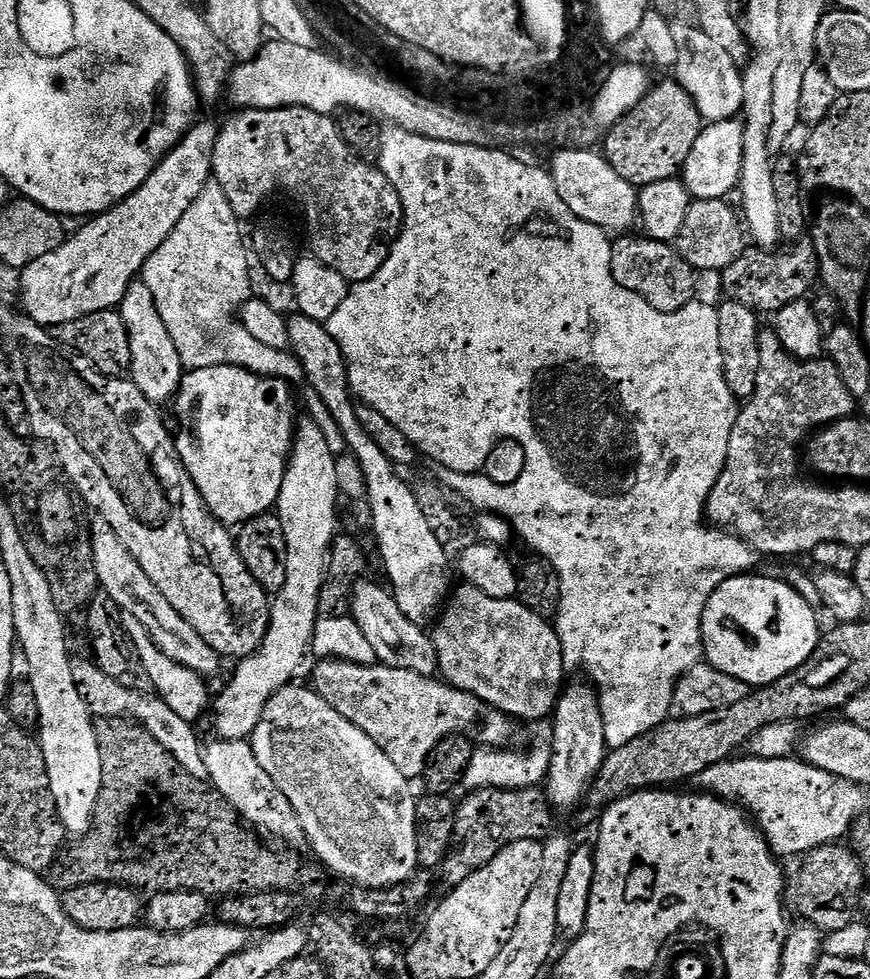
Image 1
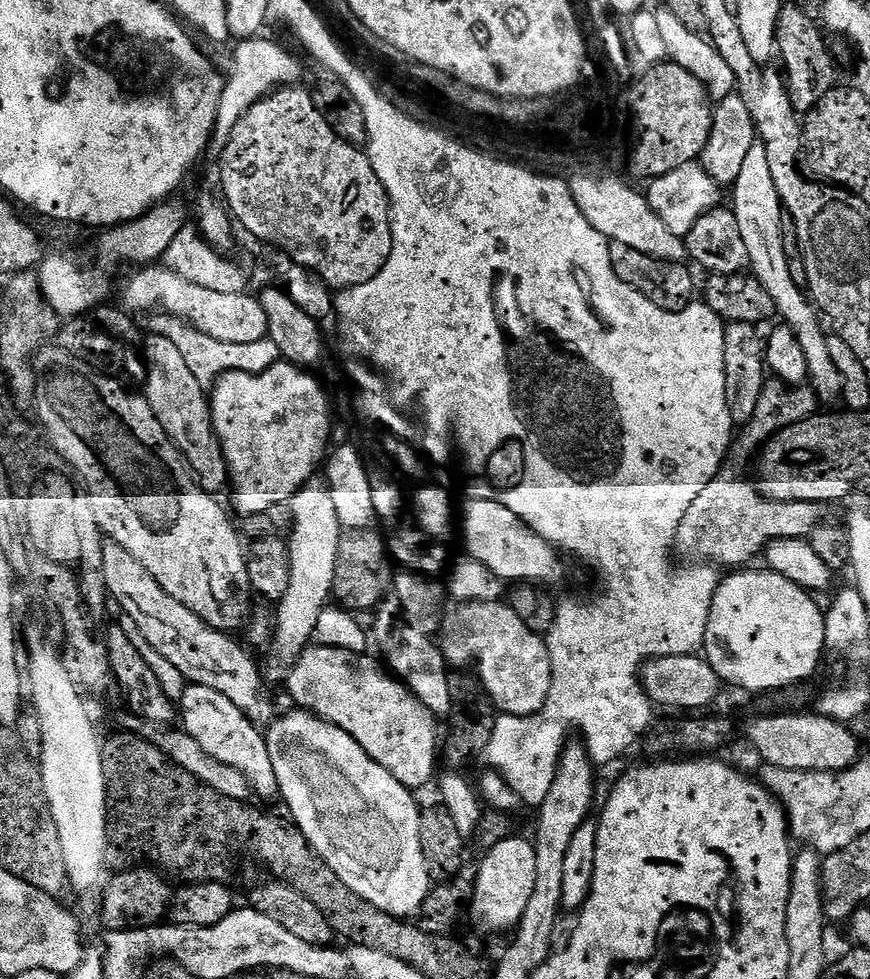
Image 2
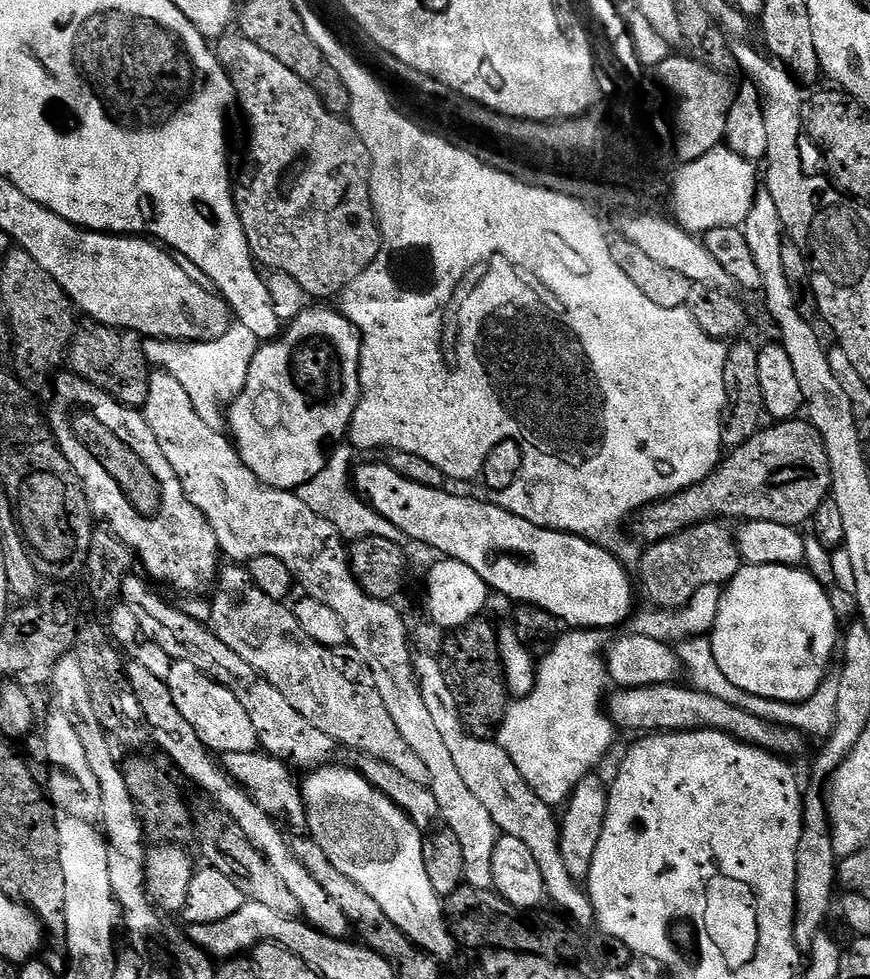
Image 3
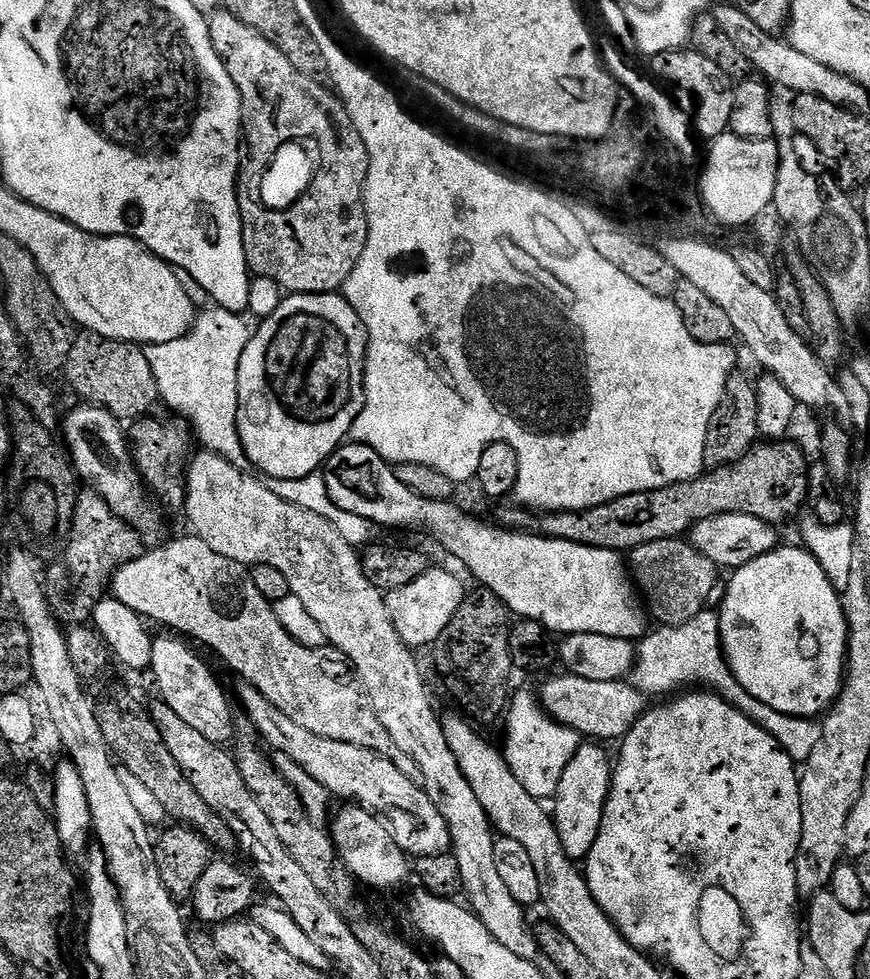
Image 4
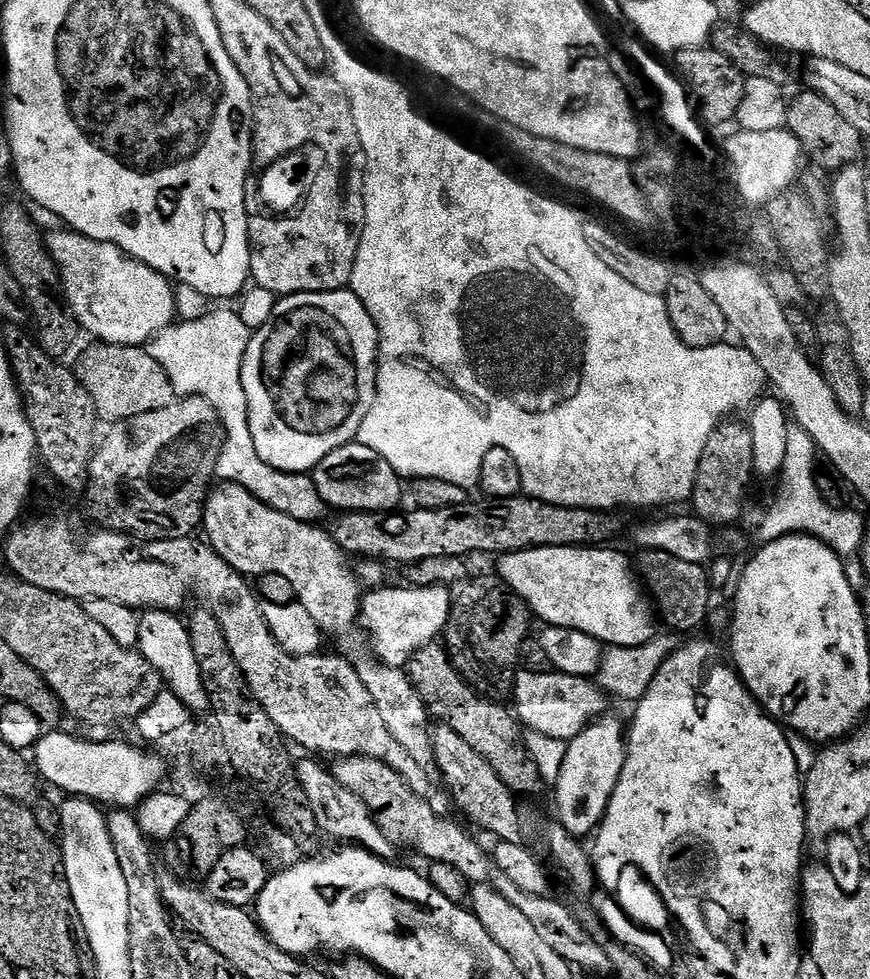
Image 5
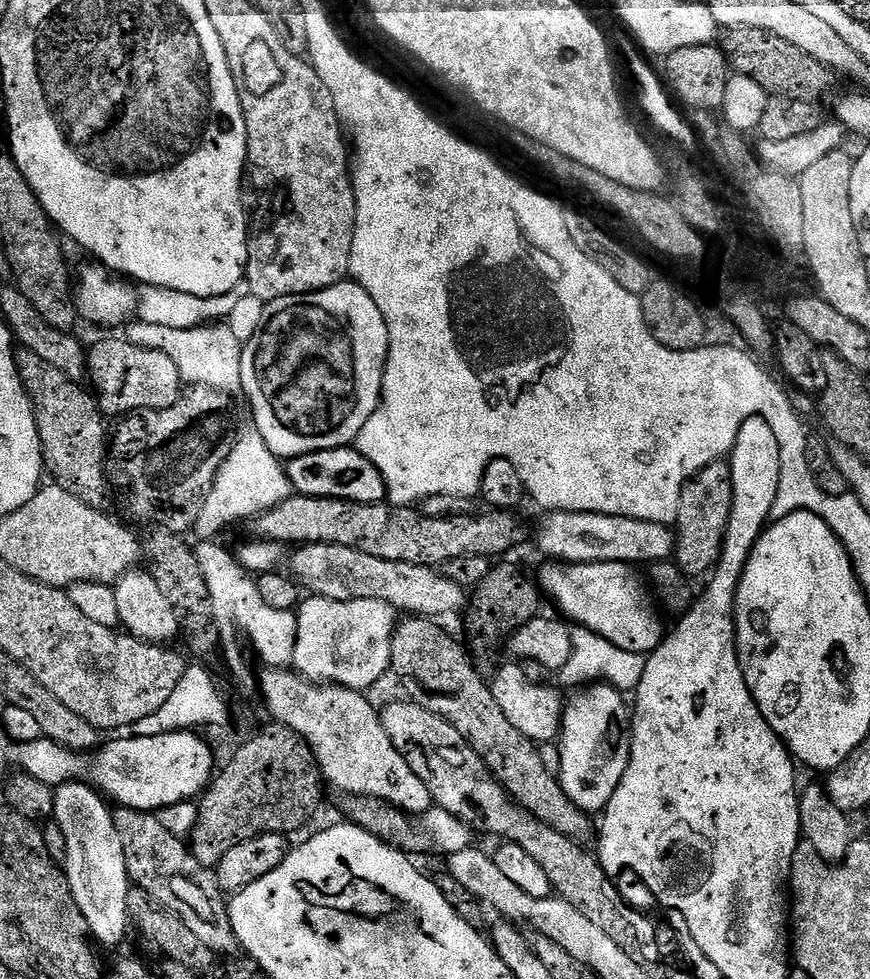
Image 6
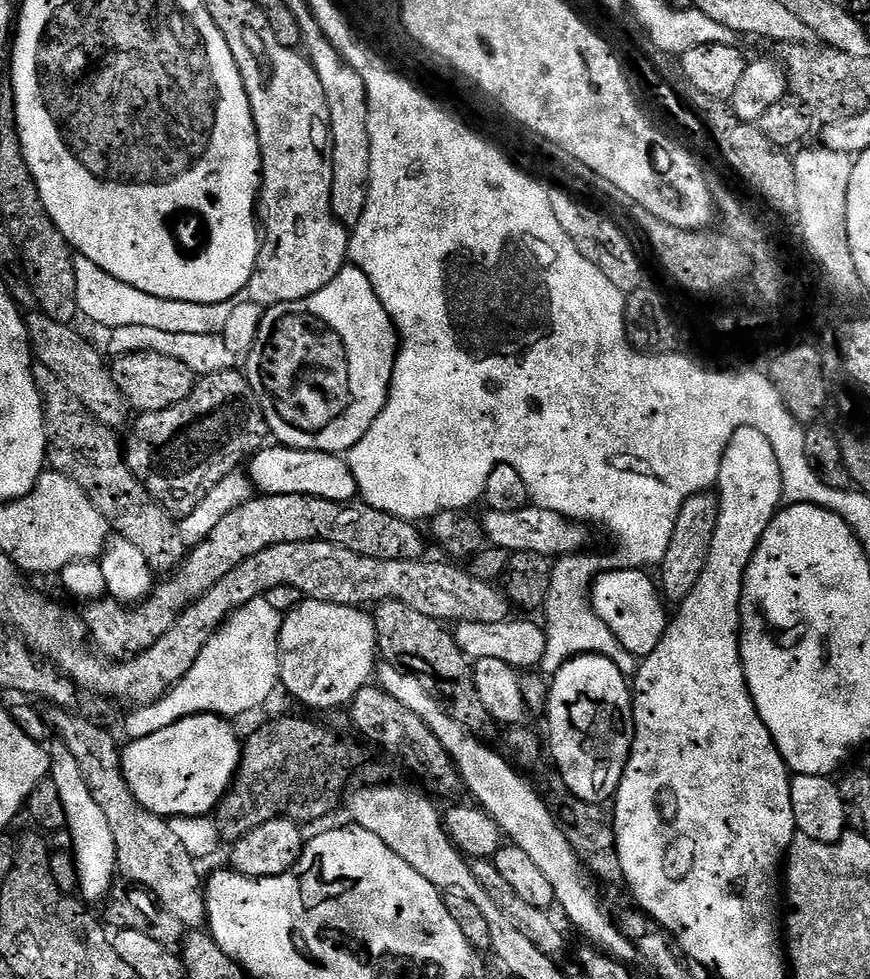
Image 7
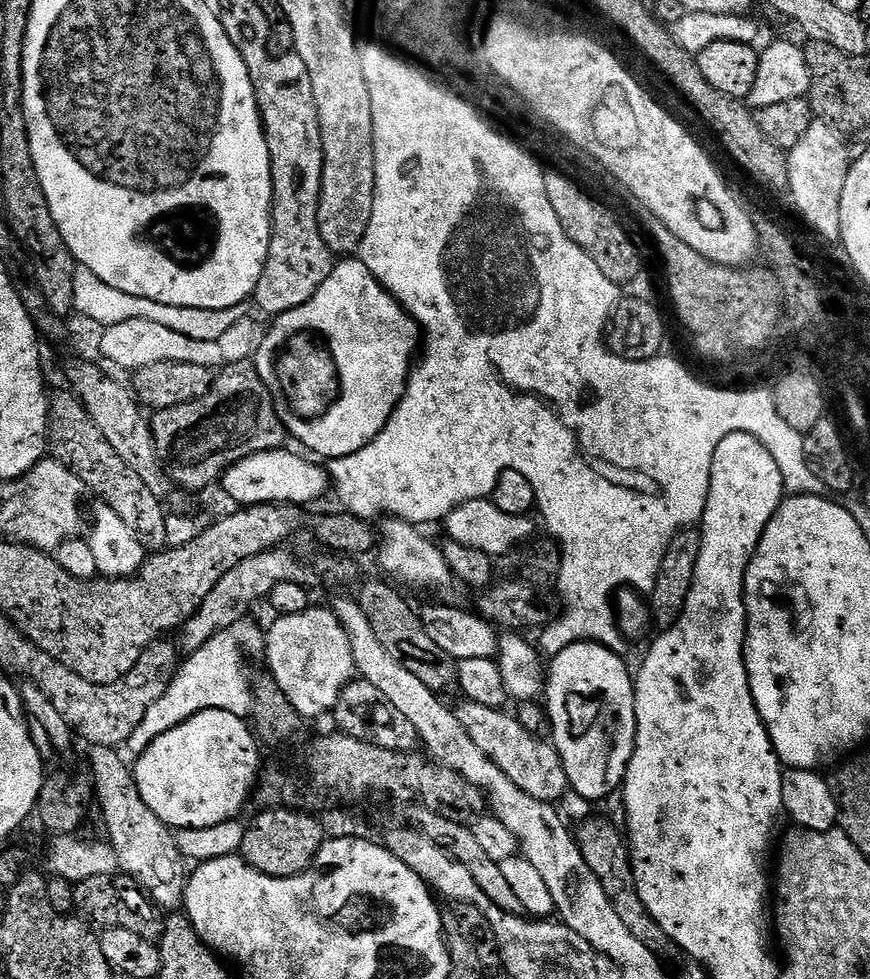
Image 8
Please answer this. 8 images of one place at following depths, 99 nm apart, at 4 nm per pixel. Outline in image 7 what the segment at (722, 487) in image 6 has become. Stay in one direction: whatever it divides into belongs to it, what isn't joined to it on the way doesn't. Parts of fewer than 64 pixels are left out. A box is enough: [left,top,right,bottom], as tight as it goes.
[658,491,720,601]

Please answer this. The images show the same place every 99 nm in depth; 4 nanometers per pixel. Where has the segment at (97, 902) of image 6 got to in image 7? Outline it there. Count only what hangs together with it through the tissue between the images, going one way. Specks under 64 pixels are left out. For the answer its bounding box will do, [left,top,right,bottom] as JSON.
[48,739,118,901]

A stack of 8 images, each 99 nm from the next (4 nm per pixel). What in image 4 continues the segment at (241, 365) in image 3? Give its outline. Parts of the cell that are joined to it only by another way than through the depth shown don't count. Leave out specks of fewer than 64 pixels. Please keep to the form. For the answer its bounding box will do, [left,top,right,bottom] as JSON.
[144,306,250,464]

